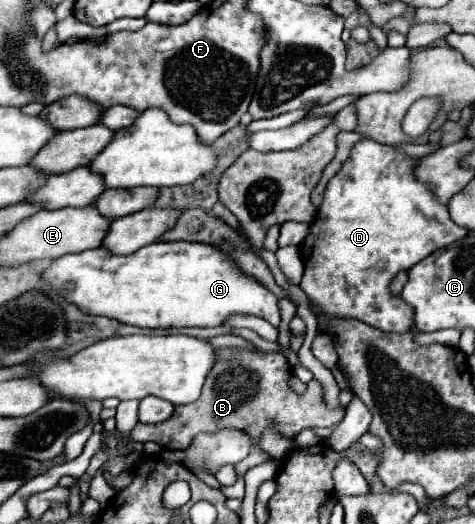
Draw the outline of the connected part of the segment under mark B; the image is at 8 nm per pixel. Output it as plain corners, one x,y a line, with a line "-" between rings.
215,336
209,338
209,344
217,350
217,362
205,378
199,400
175,406
173,416
161,424
137,424
131,430
131,440
143,444
153,440
165,450
185,450
201,432
213,434
223,428
237,428
253,438
259,438
267,426
275,424
281,434
293,438
303,428
331,428
343,420
343,408
329,410
325,406
323,388
317,380
307,384
303,396
289,388
293,372
289,372
291,364
283,354
261,352
237,336

